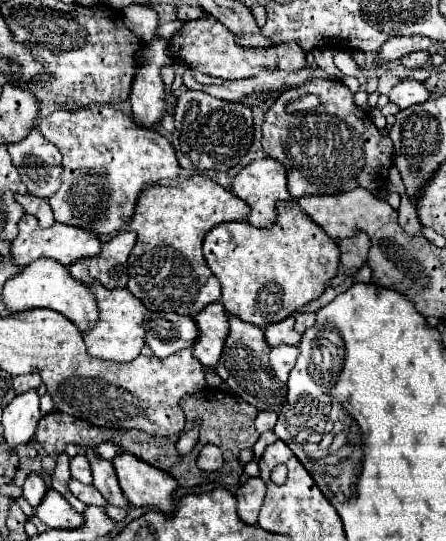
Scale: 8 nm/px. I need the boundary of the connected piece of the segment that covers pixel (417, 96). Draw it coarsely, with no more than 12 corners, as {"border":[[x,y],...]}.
{"border":[[400,80],[390,102],[402,110],[430,98],[424,84]]}

